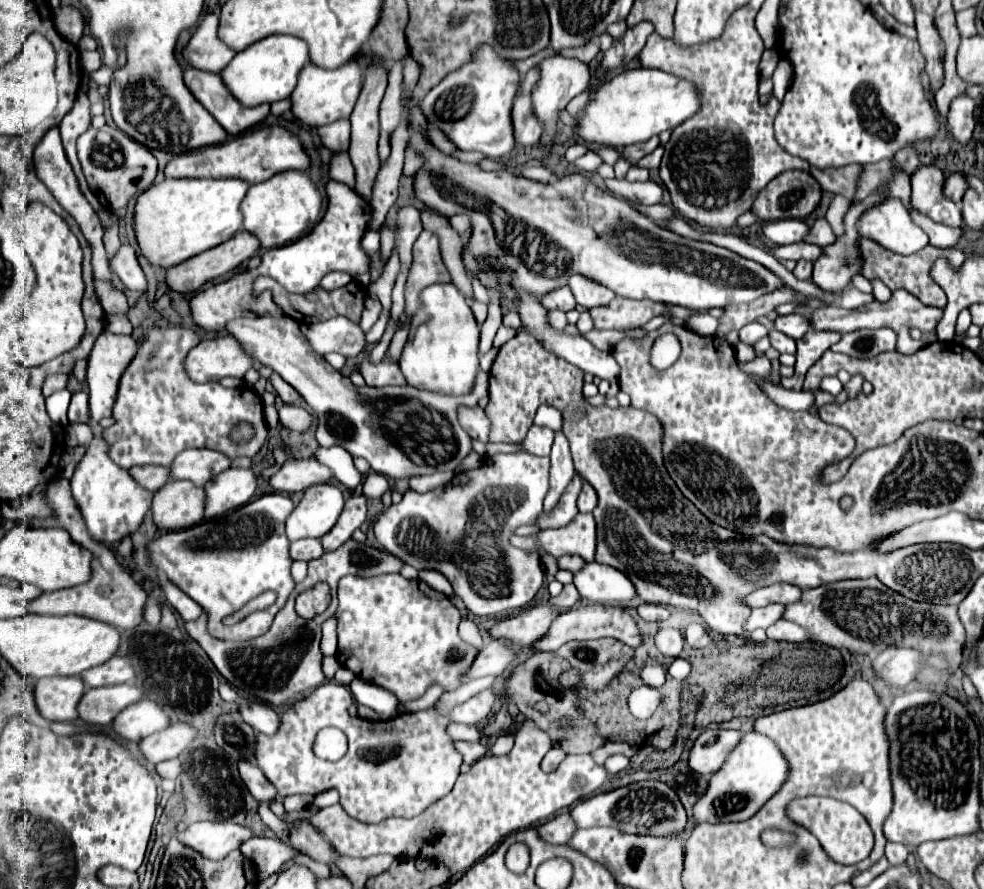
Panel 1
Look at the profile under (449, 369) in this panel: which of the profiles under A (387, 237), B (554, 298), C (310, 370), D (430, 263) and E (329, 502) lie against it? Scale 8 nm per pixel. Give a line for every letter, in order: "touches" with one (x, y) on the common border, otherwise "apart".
A: apart
B: apart
C: touches (437, 391)
D: touches (421, 291)
E: apart

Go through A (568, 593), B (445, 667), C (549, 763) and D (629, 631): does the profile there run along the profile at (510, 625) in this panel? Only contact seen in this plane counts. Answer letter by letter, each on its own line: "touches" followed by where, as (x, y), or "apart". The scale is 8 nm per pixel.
A: touches (553, 606)
B: apart
C: apart
D: touches (547, 631)

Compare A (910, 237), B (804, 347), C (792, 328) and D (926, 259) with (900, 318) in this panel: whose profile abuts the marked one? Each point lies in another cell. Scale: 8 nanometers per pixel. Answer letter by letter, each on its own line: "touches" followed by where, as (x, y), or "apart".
A: apart
B: touches (827, 330)
C: touches (809, 320)
D: touches (917, 298)

